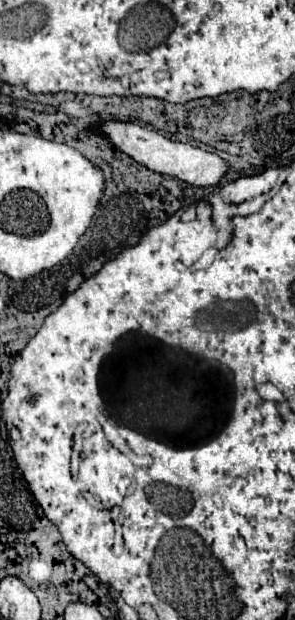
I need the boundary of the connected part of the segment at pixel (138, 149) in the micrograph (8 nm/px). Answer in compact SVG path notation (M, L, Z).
M109 121L109 123L103 123L99 127L99 131L109 135L109 139L113 141L113 145L117 149L121 149L123 153L127 153L131 159L145 165L147 169L175 177L175 179L185 181L185 183L195 185L195 187L215 187L225 177L225 173L229 169L229 165L217 153L209 153L209 151L205 151L201 147L193 147L189 143L169 141L163 135L159 135L157 131L141 127L137 123Z

